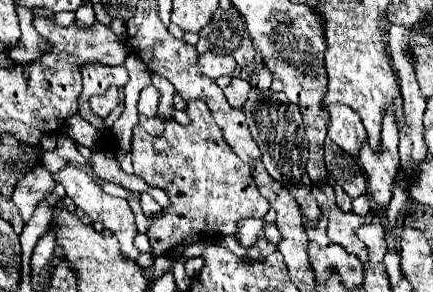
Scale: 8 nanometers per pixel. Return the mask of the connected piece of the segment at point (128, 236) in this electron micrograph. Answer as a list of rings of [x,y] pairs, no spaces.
[[[66,166],[66,168],[62,168],[60,172],[56,172],[56,174],[54,174],[54,180],[60,182],[60,184],[66,188],[66,194],[74,200],[74,204],[76,204],[80,210],[84,210],[84,212],[92,218],[92,222],[102,222],[104,228],[110,230],[110,232],[118,238],[120,254],[122,254],[126,260],[136,260],[136,258],[138,258],[140,250],[134,246],[134,238],[138,236],[138,228],[136,228],[136,224],[134,224],[134,214],[132,214],[132,210],[130,210],[130,206],[128,206],[128,200],[116,198],[116,196],[110,196],[110,194],[102,192],[100,186],[98,186],[90,176],[86,176],[84,172],[80,172],[80,170],[72,168],[72,166]]]

